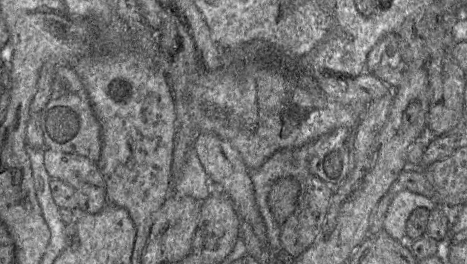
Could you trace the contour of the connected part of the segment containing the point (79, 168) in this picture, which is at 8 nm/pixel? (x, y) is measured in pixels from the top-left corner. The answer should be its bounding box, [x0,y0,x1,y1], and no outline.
[44,148,106,190]

